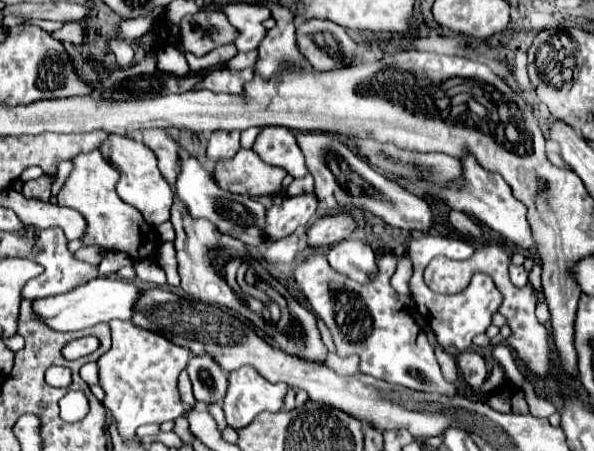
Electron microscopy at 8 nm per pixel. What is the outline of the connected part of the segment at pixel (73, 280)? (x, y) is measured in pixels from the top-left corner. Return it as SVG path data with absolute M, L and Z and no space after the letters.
M46 228L46 230L40 230L38 234L38 246L34 250L34 260L38 264L44 266L44 274L30 280L24 288L22 288L22 298L26 300L36 300L36 298L46 298L46 296L54 296L54 294L62 294L62 292L68 292L70 288L76 288L92 278L98 276L98 268L92 266L92 264L86 264L86 262L78 262L74 260L72 252L68 252L66 248L66 238L64 238L64 232L62 228Z

